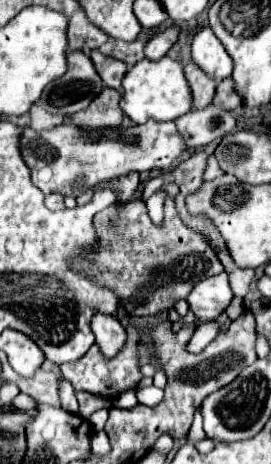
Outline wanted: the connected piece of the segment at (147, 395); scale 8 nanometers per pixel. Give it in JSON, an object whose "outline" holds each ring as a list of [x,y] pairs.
{"outline":[[[147,386],[147,388],[139,388],[137,390],[137,400],[145,406],[155,406],[163,400],[163,390],[157,386]]]}

